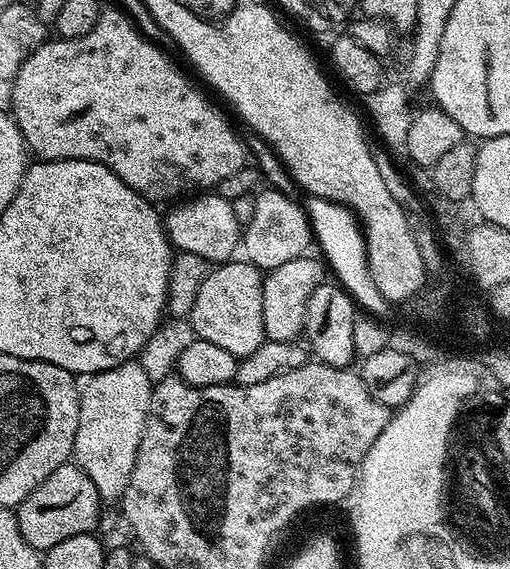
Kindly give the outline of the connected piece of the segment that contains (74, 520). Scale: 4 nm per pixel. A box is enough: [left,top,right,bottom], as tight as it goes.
[17,462,101,550]

